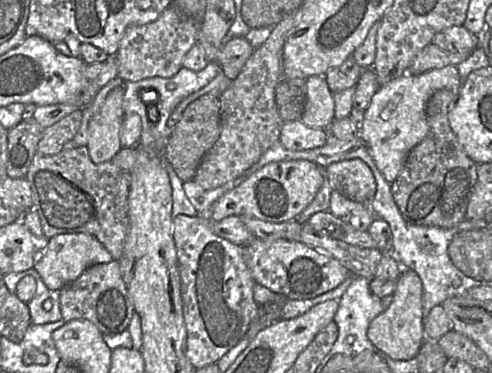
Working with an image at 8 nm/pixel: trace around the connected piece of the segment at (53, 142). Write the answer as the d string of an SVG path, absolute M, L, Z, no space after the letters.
M78 109L53 125L44 128L37 145L37 153L55 155L63 149L65 143L72 140L77 133L82 120L82 109Z

